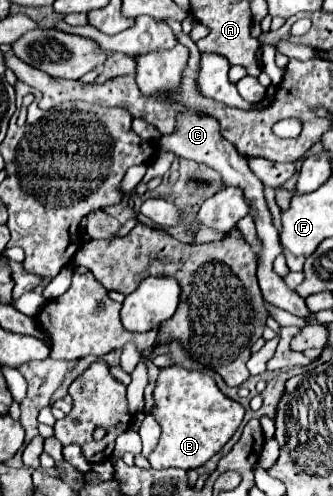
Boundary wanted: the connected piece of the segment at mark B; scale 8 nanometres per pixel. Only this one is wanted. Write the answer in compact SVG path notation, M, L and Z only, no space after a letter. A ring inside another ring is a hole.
M183 367L161 369L153 391L153 403L151 415L161 425L159 445L149 455L153 469L177 467L189 471L205 465L233 437L245 415L245 407L223 395L211 377Z

